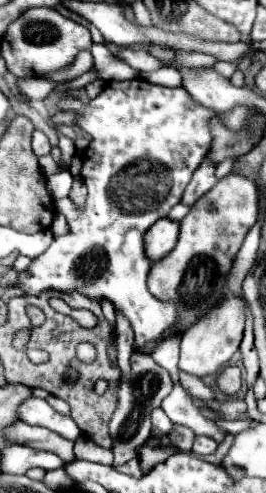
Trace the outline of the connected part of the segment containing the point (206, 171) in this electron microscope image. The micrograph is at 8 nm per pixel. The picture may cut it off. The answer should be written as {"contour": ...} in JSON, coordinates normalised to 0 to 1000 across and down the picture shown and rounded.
{"contour":[[[786,318],[763,323],[763,331],[741,339],[741,347],[726,351],[726,363],[718,371],[703,375],[695,391],[688,391],[688,412],[695,416],[726,416],[763,391],[778,391],[801,375],[816,371],[816,359],[808,359],[808,335]]]}

